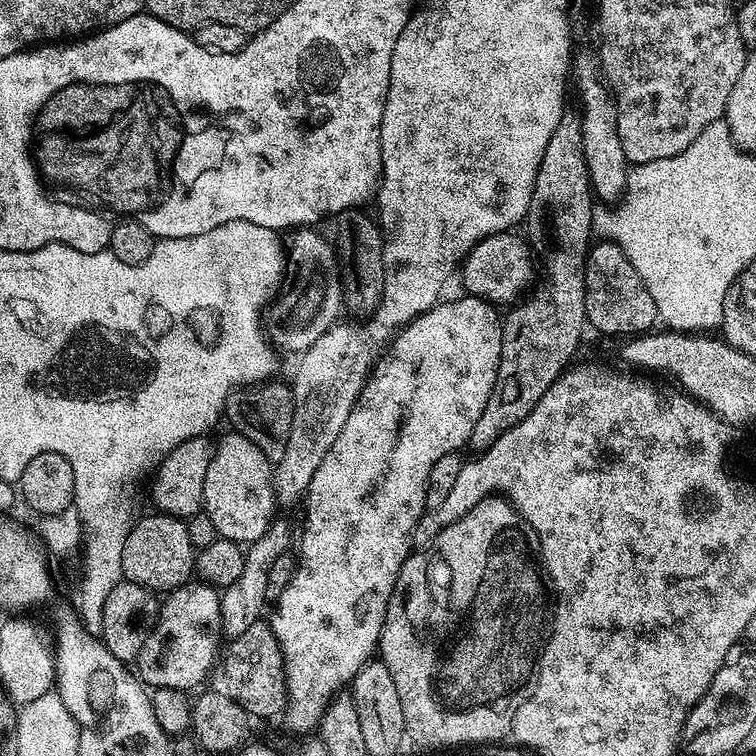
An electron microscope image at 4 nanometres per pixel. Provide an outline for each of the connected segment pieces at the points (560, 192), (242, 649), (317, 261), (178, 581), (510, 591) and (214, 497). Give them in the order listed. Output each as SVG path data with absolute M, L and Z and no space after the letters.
M565 110L554 134L550 134L550 142L546 145L546 154L542 154L542 162L538 166L538 178L534 182L534 194L530 198L526 225L528 224L527 239L533 253L548 252L544 260L544 272L548 275L548 284L540 289L537 287L531 293L525 304L517 303L507 309L508 317L503 317L502 323L502 354L498 362L498 370L494 378L494 390L490 390L490 398L486 398L486 406L474 430L470 430L467 442L473 453L486 451L506 430L518 426L534 406L538 406L538 398L554 386L554 382L573 363L576 351L580 348L580 339L586 329L586 306L584 305L584 261L588 255L592 236L592 200L594 193L592 183L588 179L587 164L583 156L582 124L580 112Z
M256 618L251 624L243 625L239 629L240 633L229 642L228 649L225 652L223 649L224 684L222 684L222 688L230 698L234 698L234 702L238 702L238 706L242 706L248 711L249 717L261 716L262 719L268 720L271 716L279 717L283 713L288 703L288 691L284 686L284 659L282 658L280 644L274 638L271 623L264 621L263 624L262 621L263 619Z
M300 230L295 236L290 256L297 260L296 281L288 293L285 291L267 309L266 332L279 349L285 348L288 352L299 354L314 346L314 342L318 342L318 338L322 338L322 334L330 331L333 324L341 319L344 292L340 289L340 269L335 247L329 241L327 244L316 230Z
M163 514L153 515L142 520L137 519L128 531L126 543L120 548L120 573L123 579L134 582L148 591L166 594L189 581L194 570L195 551L190 542L187 523L183 519Z
M497 494L488 496L474 510L467 512L458 522L446 526L435 536L426 548L413 551L404 561L402 570L396 579L396 587L392 590L392 597L388 603L388 609L384 615L384 625L378 645L379 659L390 670L390 678L394 678L394 687L398 690L398 702L402 704L402 718L404 726L411 727L411 733L422 742L428 742L433 746L458 746L458 738L464 738L464 745L482 745L489 742L500 742L509 735L508 721L513 709L524 696L528 696L530 686L536 682L536 670L540 663L538 650L544 650L548 636L546 630L552 630L552 619L542 616L542 590L536 580L536 572L528 558L522 554L528 554L526 540L516 530L519 516L515 508Z
M231 430L215 442L211 449L204 482L203 515L208 517L211 531L221 540L232 540L247 546L261 540L274 523L272 510L277 506L272 486L274 464L242 434Z

